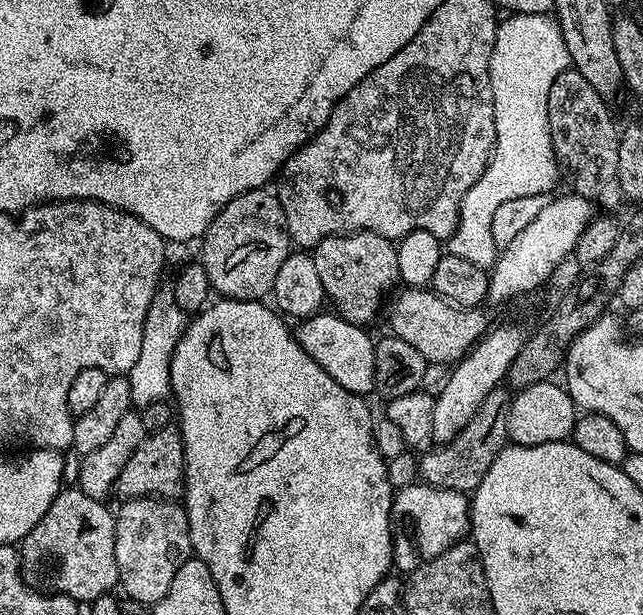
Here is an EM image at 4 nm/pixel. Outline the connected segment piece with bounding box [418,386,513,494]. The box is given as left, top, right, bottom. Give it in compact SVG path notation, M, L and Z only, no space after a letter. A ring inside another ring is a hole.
M497 386L482 398L482 406L474 410L474 418L453 440L427 449L428 453L419 457L419 479L435 488L445 488L455 492L471 494L482 482L486 470L494 462L496 455L509 443L506 418L510 414L513 393L507 387ZM505 388L505 389L504 389ZM508 391L508 392L507 392ZM432 448L432 449L431 449Z

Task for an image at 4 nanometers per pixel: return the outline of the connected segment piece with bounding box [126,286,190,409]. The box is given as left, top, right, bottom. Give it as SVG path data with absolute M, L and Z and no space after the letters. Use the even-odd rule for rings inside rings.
M170 286L157 288L150 302L150 310L146 310L146 322L142 326L142 350L138 354L138 362L126 375L130 382L130 398L137 409L150 406L150 402L168 400L172 391L170 382L170 362L182 334L188 329L189 313L186 313L174 302L174 290Z

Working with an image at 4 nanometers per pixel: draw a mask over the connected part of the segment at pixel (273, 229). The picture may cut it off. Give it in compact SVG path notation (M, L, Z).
M263 187L238 194L212 219L200 246L198 260L210 278L213 293L230 300L263 301L290 251L286 218L275 191Z

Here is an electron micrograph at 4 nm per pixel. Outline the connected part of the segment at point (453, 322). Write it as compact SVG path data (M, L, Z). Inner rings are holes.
M404 286L396 294L397 296L392 300L392 305L389 308L387 305L386 308L388 324L392 327L389 328L391 335L402 338L402 342L410 342L410 346L414 346L414 350L418 350L418 354L422 354L422 358L426 358L429 365L455 365L456 361L467 355L471 348L484 337L484 333L490 327L490 321L488 321L488 316L484 313L484 310L480 308L460 308L457 304L452 304L428 288L409 288Z

